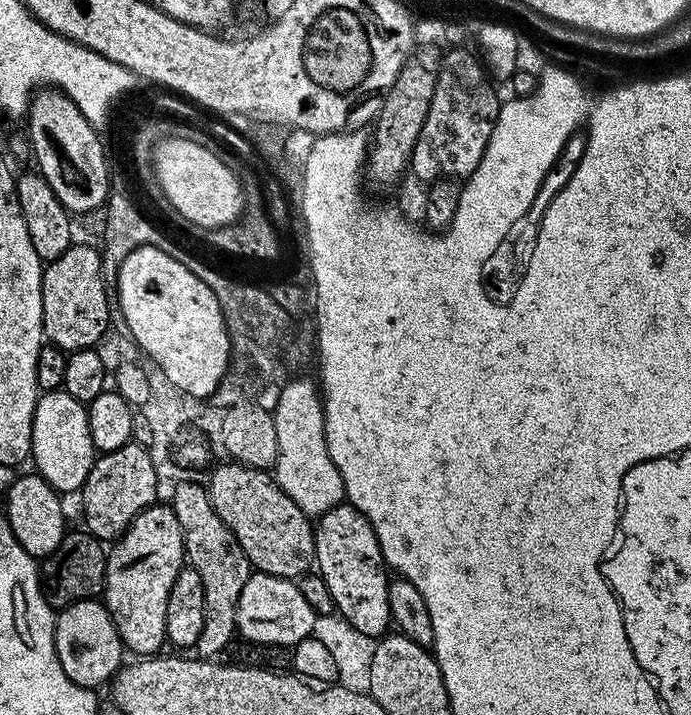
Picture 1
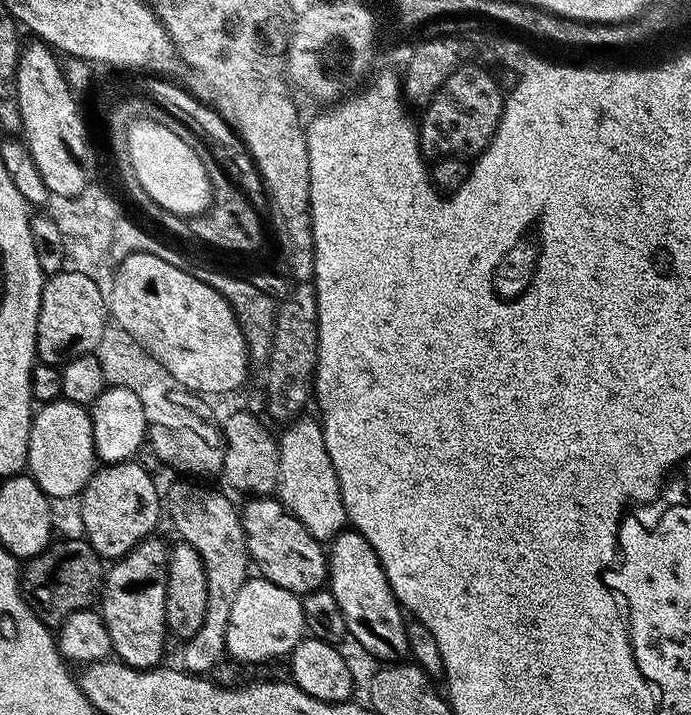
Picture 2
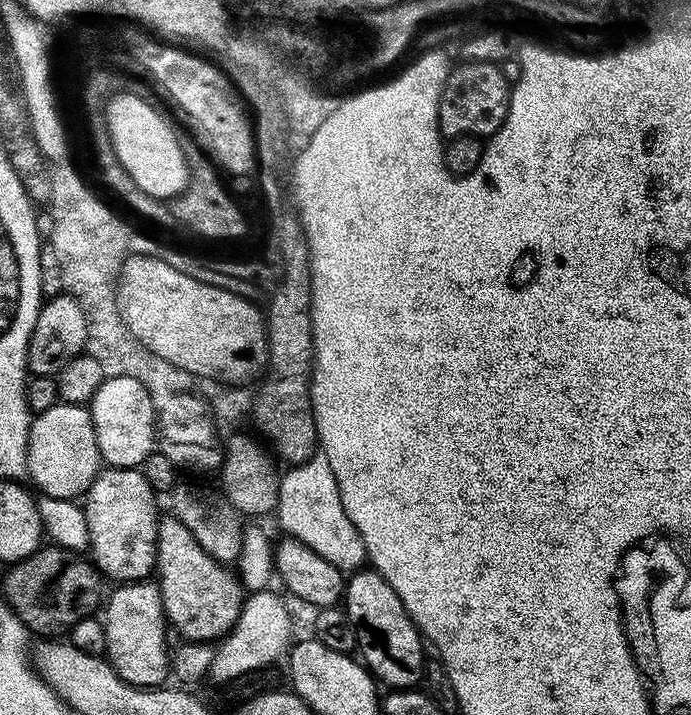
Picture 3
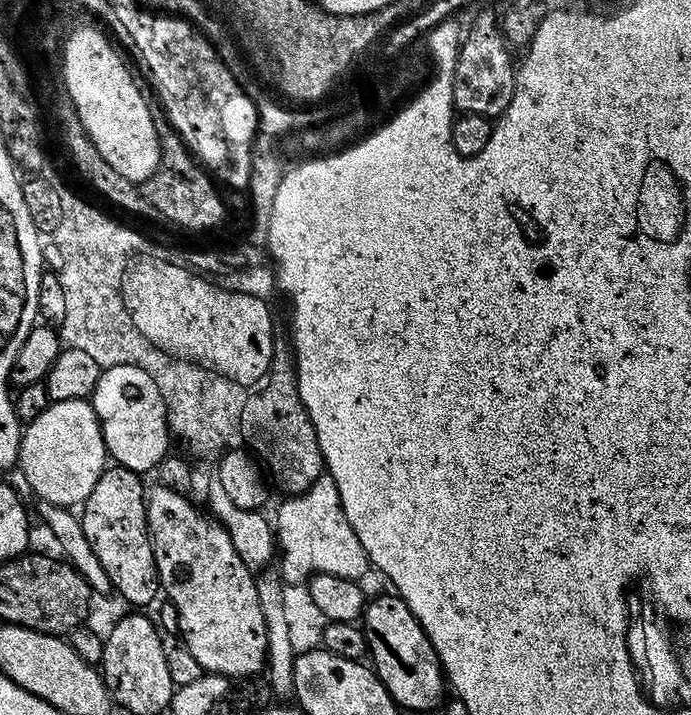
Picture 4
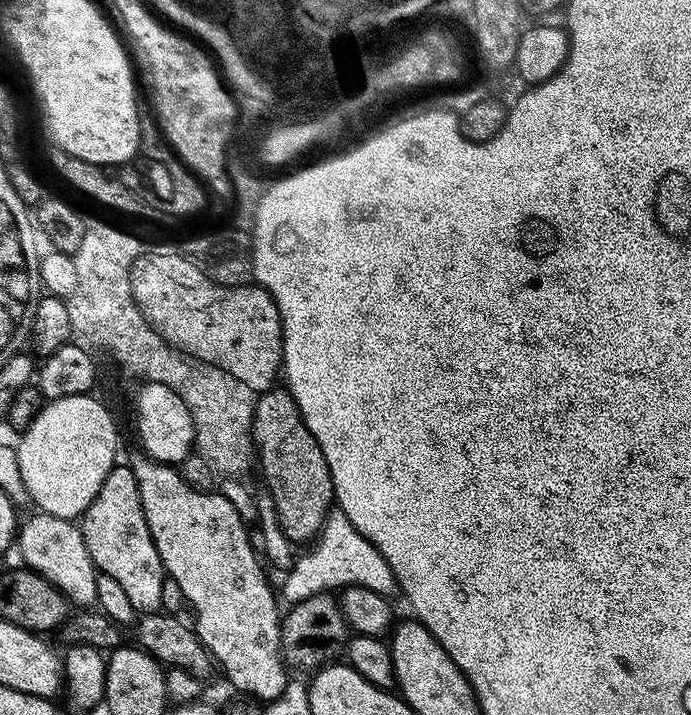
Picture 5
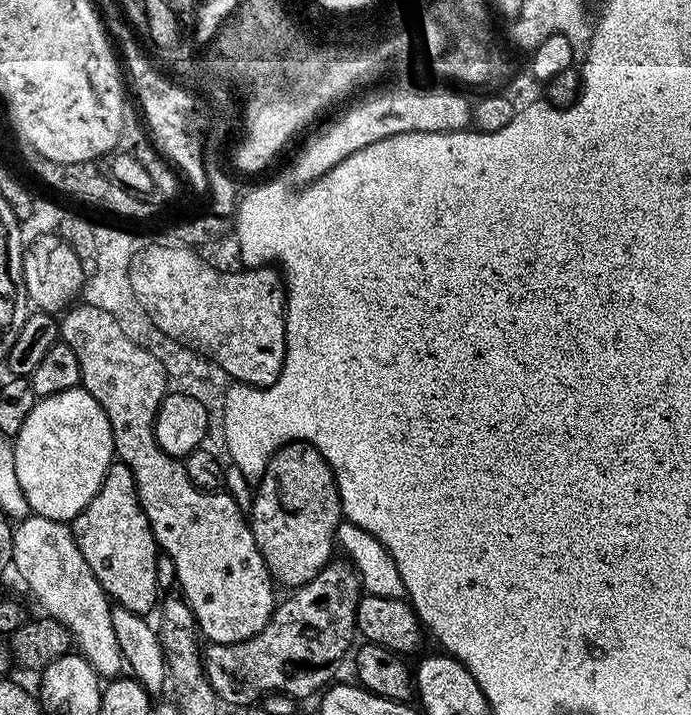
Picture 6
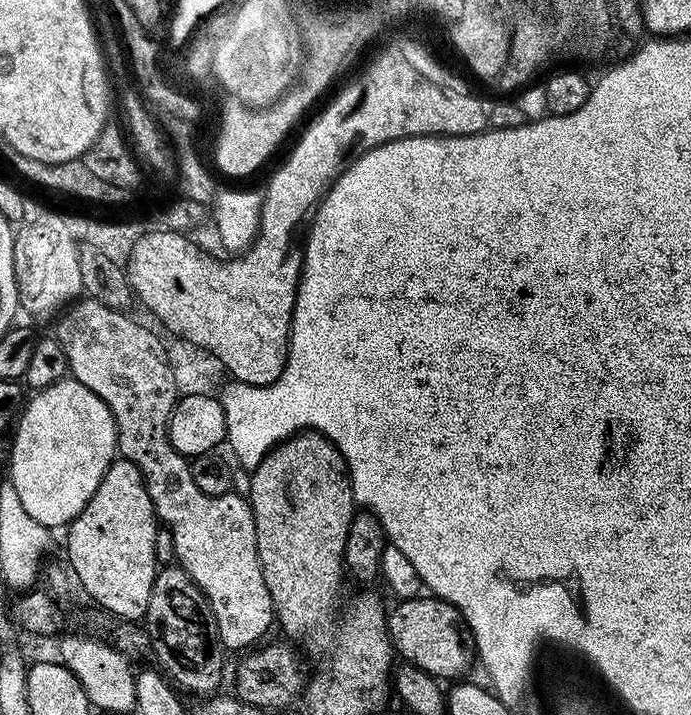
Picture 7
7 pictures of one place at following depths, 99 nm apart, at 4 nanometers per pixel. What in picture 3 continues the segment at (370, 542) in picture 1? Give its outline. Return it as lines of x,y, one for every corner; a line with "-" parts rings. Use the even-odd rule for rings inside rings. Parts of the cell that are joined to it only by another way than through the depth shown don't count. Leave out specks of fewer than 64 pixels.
375,570
353,571
346,580
342,607
348,613
350,622
356,631
356,646
359,655
368,671
381,685
389,684
387,687
392,690
412,690
419,685
416,684
419,680
421,683
425,679
424,648
426,649
426,644
420,635
420,629
410,618
406,606
402,606
402,598
394,594
394,590
380,577
379,572

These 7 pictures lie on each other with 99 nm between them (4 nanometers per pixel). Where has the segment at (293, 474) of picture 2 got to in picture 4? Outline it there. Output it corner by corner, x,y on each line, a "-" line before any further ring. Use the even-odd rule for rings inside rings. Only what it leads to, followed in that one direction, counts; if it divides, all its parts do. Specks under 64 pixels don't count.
322,475
304,493
291,495
284,500
277,518
274,518
280,558
282,554
280,572
283,580
272,566
263,567
255,573
258,602
262,602
262,618
266,618
268,627
266,679
277,697
293,695
294,662
298,655
290,646
289,625
285,621
285,608
282,606
285,583
303,585
319,572
359,581
370,570
368,555
346,519
332,476

